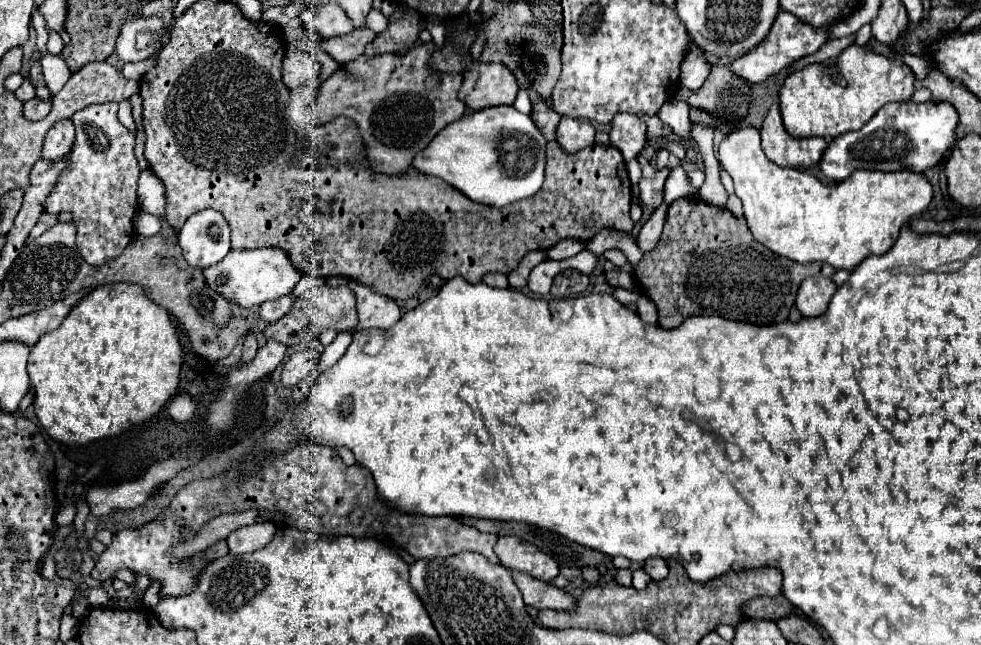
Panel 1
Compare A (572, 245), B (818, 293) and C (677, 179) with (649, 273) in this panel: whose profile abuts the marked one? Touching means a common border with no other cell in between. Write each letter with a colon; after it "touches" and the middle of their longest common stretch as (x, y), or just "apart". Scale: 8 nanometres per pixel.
A: apart
B: touches (804, 279)
C: touches (682, 196)

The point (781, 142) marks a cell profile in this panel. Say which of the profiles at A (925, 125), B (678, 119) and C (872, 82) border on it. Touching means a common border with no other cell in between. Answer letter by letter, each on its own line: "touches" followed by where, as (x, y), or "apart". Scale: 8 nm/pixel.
A: touches (822, 153)
B: apart
C: touches (788, 132)

